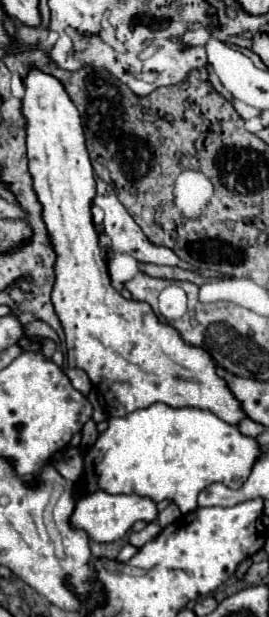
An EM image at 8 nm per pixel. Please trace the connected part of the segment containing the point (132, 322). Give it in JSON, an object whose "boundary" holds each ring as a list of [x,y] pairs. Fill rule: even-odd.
{"boundary":[[[31,65],[25,79],[25,95],[21,101],[21,111],[27,119],[27,157],[29,173],[33,177],[33,189],[41,203],[41,217],[47,227],[49,241],[55,251],[55,285],[51,301],[55,313],[65,331],[67,341],[67,363],[69,367],[83,369],[93,387],[105,397],[105,409],[109,417],[125,417],[137,409],[145,409],[153,403],[165,403],[169,407],[197,407],[215,413],[229,425],[239,425],[245,419],[241,401],[229,393],[225,377],[219,375],[219,365],[205,353],[203,347],[189,345],[181,339],[175,327],[157,319],[153,309],[135,299],[125,299],[111,283],[107,273],[107,263],[101,253],[99,233],[93,223],[91,205],[95,199],[95,173],[85,147],[83,123],[77,107],[69,101],[65,87],[57,77],[43,73],[39,67]]]}

